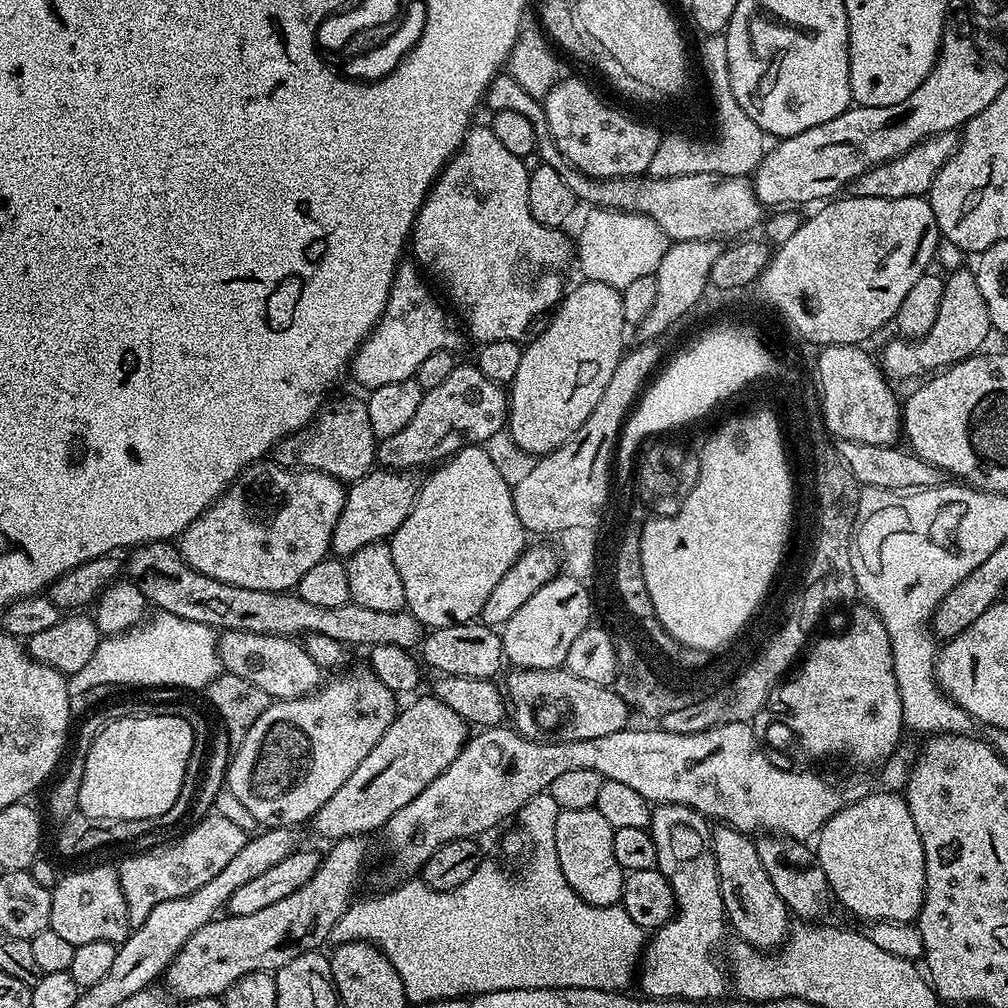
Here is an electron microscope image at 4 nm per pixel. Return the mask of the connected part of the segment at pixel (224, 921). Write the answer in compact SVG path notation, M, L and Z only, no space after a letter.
M263 910L241 916L222 916L221 920L213 918L202 930L196 930L164 969L162 983L177 996L177 1001L220 998L244 975L256 971L275 974L286 966L280 956L278 922L264 922Z

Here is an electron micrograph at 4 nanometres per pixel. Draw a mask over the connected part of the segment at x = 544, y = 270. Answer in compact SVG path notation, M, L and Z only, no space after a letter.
M491 126L476 127L469 127L460 149L444 165L426 194L416 221L412 223L410 252L416 255L415 263L433 281L436 279L448 291L449 298L461 308L460 316L476 342L520 342L529 335L532 319L544 311L555 309L565 295L564 271L568 263L573 263L574 244L571 239L568 241L564 230L542 226L534 214L530 214L529 165L524 165L527 163L521 157L510 154L510 150L502 146Z

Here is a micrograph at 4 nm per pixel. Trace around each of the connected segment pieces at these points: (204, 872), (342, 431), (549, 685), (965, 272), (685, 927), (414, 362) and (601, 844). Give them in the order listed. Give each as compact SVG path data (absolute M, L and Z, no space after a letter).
M219 812L211 813L196 823L186 836L164 852L132 856L117 865L131 929L140 926L158 902L185 897L210 882L250 839L249 833L244 832L242 826L234 826L234 822L222 818Z
M317 420L275 445L273 463L281 468L326 473L344 484L353 484L371 472L377 463L376 438L370 420Z
M566 668L513 669L504 692L513 727L536 741L564 742L596 738L625 729L630 707L613 687L582 680Z
M971 267L960 268L944 280L942 298L938 302L938 318L934 318L934 326L930 326L928 333L915 338L895 338L885 346L884 353L878 356L878 363L884 375L892 382L908 380L911 376L935 374L951 368L968 356L977 355L983 349L980 347L988 332L992 331L990 310L986 306L986 298L982 298L982 290L978 290L975 271Z
M657 803L652 810L650 833L657 850L657 869L671 883L677 912L653 933L645 947L638 978L643 995L651 999L721 999L730 978L718 954L724 928L725 908L720 894L709 821L690 805Z
M404 262L397 267L384 307L384 315L371 334L360 344L359 350L352 355L350 376L366 388L365 390L373 390L392 382L411 380L424 358L430 357L435 351L453 347L452 332L448 329L448 316L444 313L443 306L432 297L427 283L429 284L429 281L415 263Z
M593 806L588 809L561 809L554 826L555 850L559 865L571 888L586 902L594 906L620 904L626 871L614 855L615 829Z

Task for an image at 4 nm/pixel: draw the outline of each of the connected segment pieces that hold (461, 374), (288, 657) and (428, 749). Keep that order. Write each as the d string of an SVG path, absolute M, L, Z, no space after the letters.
M471 363L453 367L446 380L429 392L424 392L418 405L420 412L448 412L448 448L455 452L477 442L486 442L508 423L510 396L501 385L490 382L482 370Z
M225 631L218 640L223 669L261 686L274 700L307 696L322 682L322 669L308 656L303 645L291 637L254 634L250 631Z
M427 694L421 700L414 701L405 712L403 709L397 715L394 723L386 730L386 734L382 734L378 746L374 746L374 750L370 750L370 754L362 758L354 774L351 774L350 778L335 791L334 796L318 809L310 820L311 826L316 827L317 834L325 836L328 842L340 841L348 837L363 837L366 832L372 832L375 828L376 831L383 829L392 815L398 813L398 810L408 802L413 802L414 798L417 798L418 794L434 781L434 778L438 778L458 758L469 737L468 721L463 720L454 710L450 710L450 706L446 706L437 696Z

